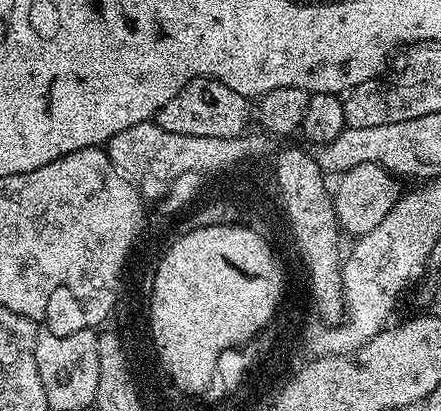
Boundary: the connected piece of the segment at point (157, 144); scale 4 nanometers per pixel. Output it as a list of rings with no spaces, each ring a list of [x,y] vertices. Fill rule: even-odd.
[[[152,120],[135,123],[135,127],[127,127],[127,131],[119,131],[119,135],[107,142],[107,152],[111,163],[120,171],[122,177],[137,188],[142,198],[152,199],[167,185],[173,187],[178,173],[186,173],[191,169],[218,169],[218,166],[262,154],[262,149],[270,145],[264,136],[249,136],[207,139],[199,135],[171,135],[171,131],[163,131],[163,127],[159,127],[156,120]]]

